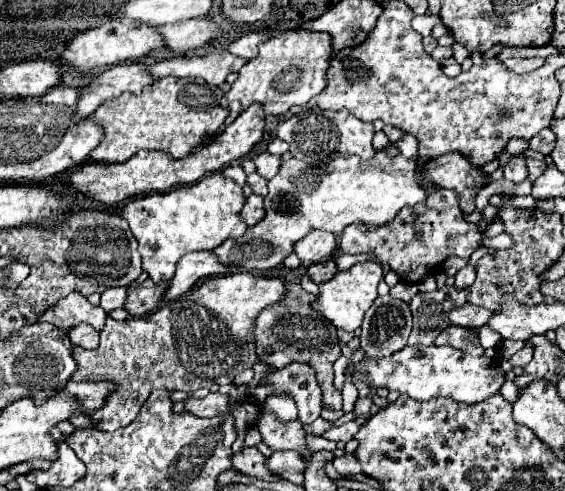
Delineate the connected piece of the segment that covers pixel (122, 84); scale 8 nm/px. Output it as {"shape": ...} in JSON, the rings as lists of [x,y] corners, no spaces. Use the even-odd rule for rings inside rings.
{"shape":[[[130,63],[130,65],[114,65],[104,69],[88,87],[80,91],[78,111],[74,121],[80,121],[92,115],[104,101],[120,97],[124,91],[138,95],[144,87],[152,85],[154,77],[144,73],[144,63]]]}

